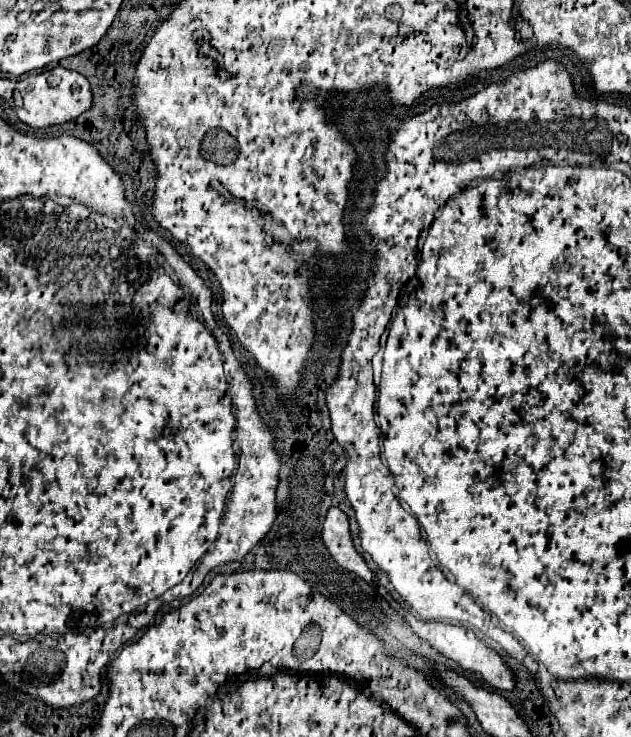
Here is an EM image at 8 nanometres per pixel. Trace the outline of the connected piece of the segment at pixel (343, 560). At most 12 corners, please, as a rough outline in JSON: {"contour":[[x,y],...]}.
{"contour":[[329,509],[323,543],[341,567],[373,581],[353,547],[347,515]]}

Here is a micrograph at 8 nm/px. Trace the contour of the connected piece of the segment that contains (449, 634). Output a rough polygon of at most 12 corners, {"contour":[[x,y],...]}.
{"contour":[[449,623],[429,643],[491,687],[515,689],[505,659],[473,631]]}

